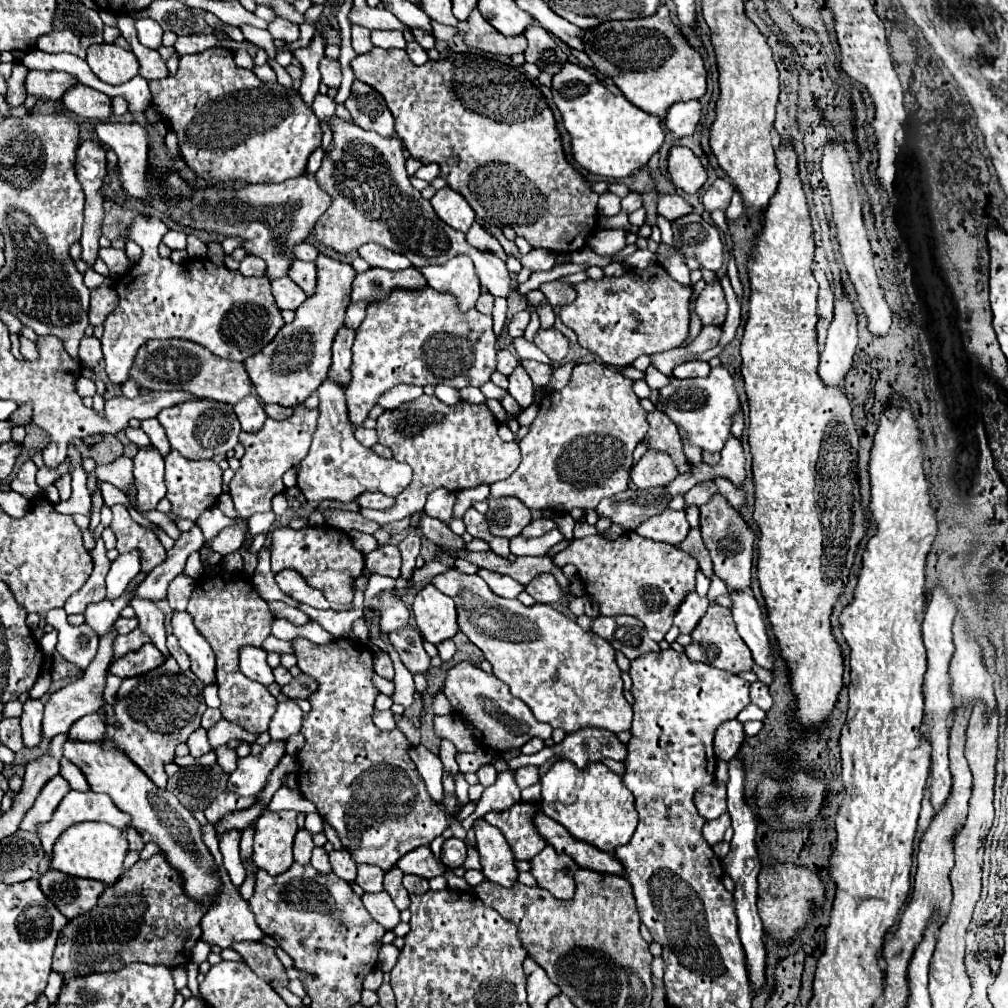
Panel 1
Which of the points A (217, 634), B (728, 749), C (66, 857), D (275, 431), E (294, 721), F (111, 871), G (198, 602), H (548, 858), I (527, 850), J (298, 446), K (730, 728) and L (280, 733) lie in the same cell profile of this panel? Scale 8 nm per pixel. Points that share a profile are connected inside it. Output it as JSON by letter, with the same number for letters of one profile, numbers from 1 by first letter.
{"A":1,"B":2,"C":3,"D":4,"E":5,"F":3,"G":1,"H":6,"I":7,"J":4,"K":2,"L":5}

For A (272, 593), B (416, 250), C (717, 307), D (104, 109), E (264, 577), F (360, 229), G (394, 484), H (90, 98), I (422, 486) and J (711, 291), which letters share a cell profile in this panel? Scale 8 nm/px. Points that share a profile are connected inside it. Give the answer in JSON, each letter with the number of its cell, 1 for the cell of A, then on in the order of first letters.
{"A":1,"B":2,"C":3,"D":4,"E":1,"F":2,"G":5,"H":4,"I":6,"J":3}

